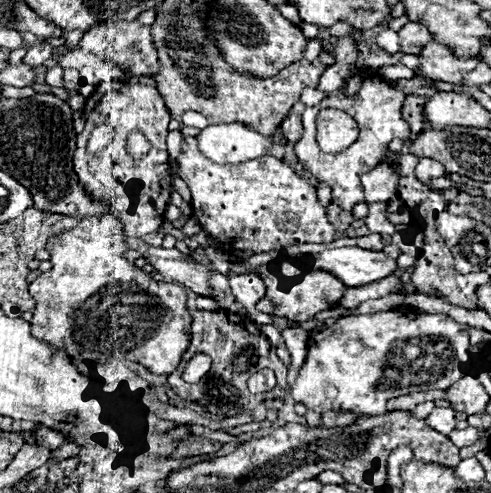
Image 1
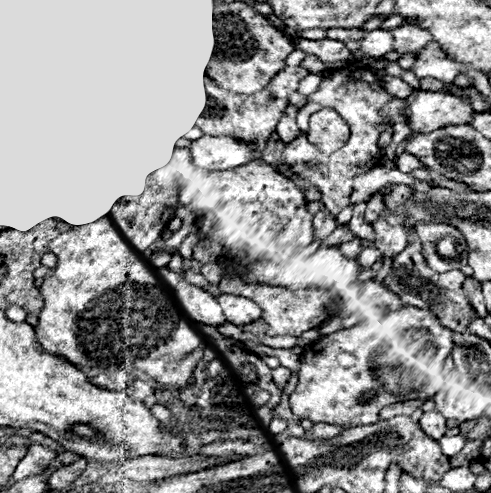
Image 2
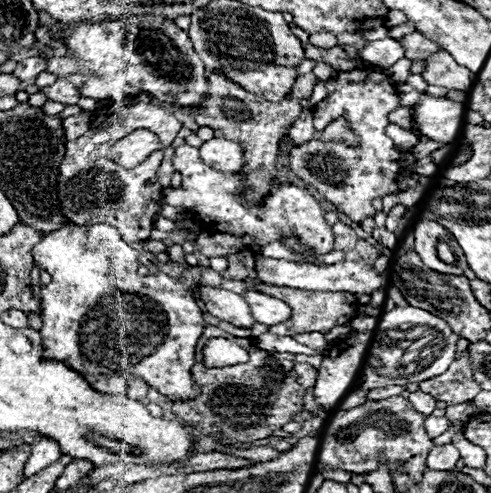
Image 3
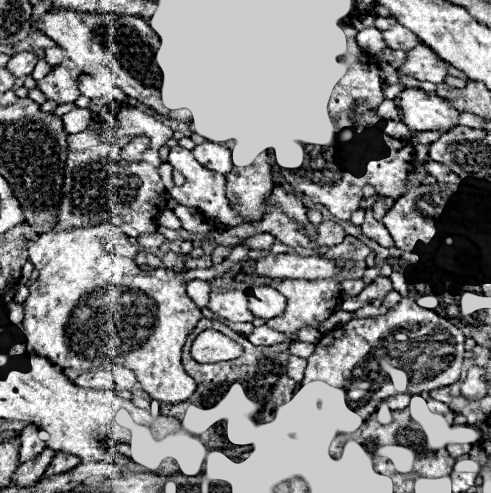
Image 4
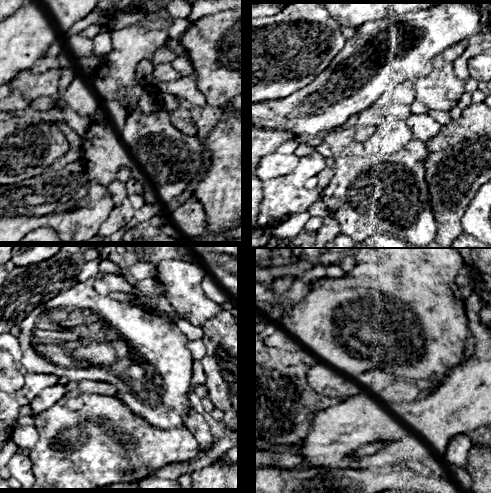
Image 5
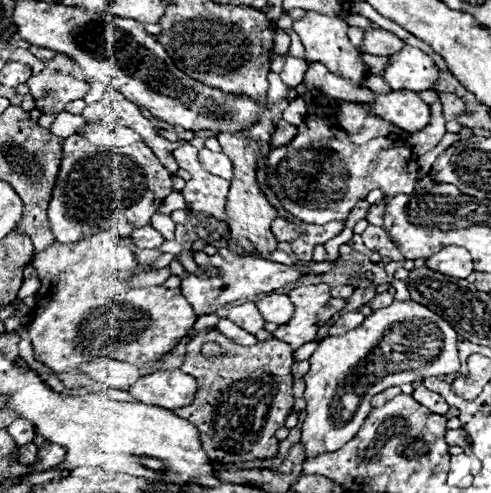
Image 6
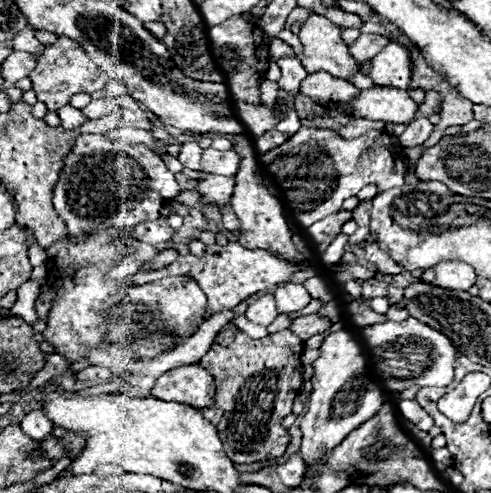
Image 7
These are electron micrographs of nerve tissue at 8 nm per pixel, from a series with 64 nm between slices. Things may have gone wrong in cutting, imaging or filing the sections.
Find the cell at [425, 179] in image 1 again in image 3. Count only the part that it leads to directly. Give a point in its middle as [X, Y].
[425, 167]

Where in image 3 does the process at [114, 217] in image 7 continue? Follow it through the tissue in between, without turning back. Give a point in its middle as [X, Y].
[91, 192]

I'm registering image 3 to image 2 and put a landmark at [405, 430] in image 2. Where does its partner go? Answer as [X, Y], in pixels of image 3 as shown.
[394, 409]

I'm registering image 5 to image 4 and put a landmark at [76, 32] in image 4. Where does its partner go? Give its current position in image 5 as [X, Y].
[429, 34]

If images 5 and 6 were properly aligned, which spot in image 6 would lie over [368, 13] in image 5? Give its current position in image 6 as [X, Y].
[136, 11]

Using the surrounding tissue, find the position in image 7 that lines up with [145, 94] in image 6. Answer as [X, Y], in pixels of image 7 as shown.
[149, 92]

